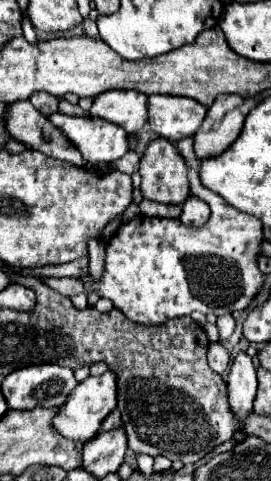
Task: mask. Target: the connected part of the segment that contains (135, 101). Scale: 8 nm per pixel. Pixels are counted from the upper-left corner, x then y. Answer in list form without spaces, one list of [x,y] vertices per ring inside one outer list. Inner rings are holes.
[[[110,90],[94,98],[90,116],[120,124],[128,134],[140,132],[148,120],[148,96],[136,90]]]

